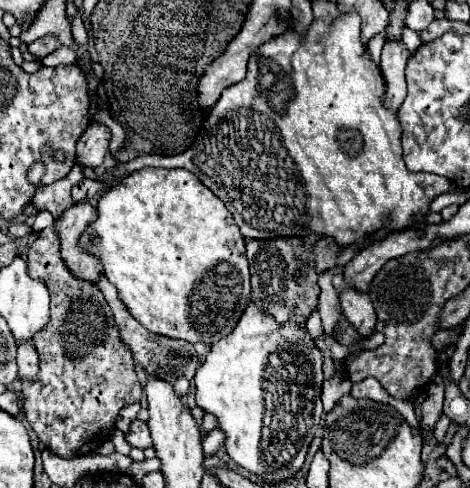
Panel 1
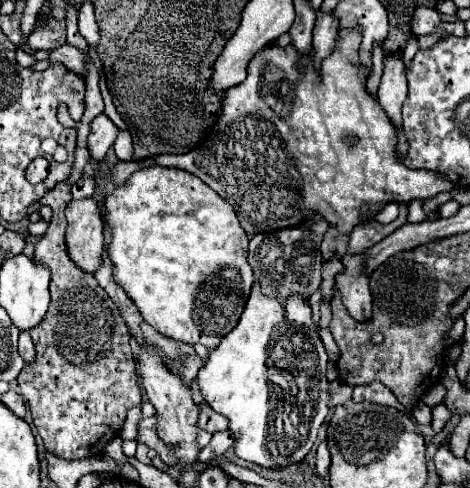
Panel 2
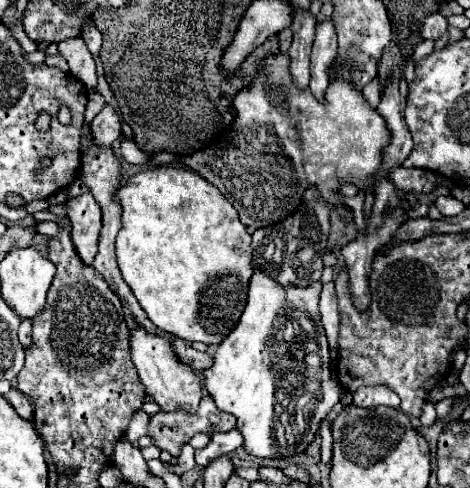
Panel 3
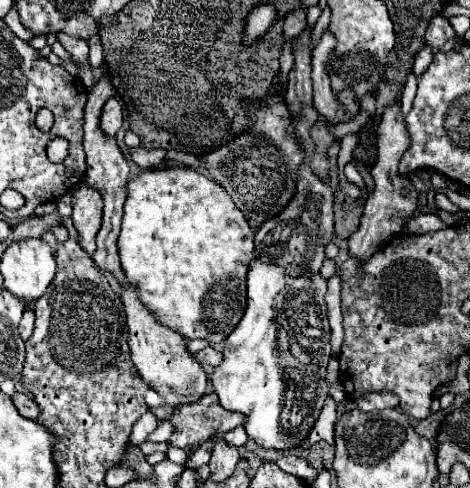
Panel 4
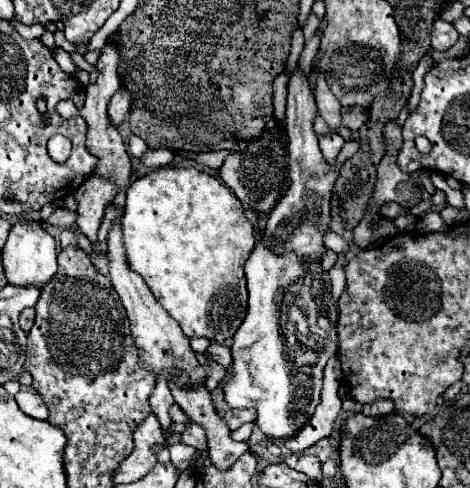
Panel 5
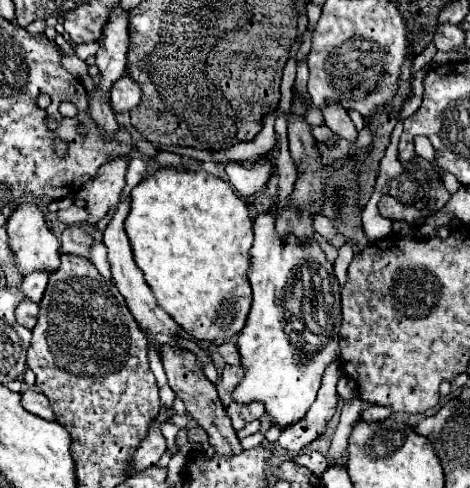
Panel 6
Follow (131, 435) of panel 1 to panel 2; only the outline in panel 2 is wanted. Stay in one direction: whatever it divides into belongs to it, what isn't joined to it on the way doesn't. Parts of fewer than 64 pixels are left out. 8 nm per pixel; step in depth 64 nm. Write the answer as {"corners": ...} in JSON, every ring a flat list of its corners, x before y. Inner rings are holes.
{"corners":[[156,416,142,418,142,420,138,422,136,442,146,444,148,448,154,448,154,450,158,452,158,456,160,456,166,464,172,462,172,456,168,456,168,448,164,448,164,444,160,444,160,440,156,440]]}

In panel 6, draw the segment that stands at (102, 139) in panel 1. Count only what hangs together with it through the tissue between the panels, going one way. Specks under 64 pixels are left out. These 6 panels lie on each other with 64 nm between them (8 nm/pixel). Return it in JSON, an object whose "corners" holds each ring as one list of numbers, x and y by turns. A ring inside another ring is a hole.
{"corners":[[124,74,112,88,112,96,110,96,110,104,114,114,120,112,128,112,130,108,134,108,140,102,140,88,136,82,130,80,128,74]]}

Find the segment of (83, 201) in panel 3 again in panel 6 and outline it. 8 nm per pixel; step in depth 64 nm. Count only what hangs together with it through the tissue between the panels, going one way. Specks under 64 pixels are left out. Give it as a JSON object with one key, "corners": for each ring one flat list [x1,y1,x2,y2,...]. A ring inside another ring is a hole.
{"corners":[[116,158,100,166,96,176,88,180,80,192,76,194,84,200,84,208,88,210,86,222,94,228,112,206,118,204,120,192,124,188,124,178,128,170,128,158]]}

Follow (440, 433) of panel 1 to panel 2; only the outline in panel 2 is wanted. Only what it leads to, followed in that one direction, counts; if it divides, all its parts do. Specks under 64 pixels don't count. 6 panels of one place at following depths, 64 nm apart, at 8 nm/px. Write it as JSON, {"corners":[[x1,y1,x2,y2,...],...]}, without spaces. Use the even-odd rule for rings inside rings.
{"corners":[[440,403,432,408,432,429,439,433,452,416,452,413,446,408,444,403]]}

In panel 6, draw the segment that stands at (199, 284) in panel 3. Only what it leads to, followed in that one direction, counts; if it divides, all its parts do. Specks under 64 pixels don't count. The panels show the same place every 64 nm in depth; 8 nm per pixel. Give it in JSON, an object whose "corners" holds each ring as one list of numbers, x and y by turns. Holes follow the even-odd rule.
{"corners":[[160,168,158,172,154,172,152,176,146,176,138,186,132,188,130,192,130,212,126,216,124,222,128,240,132,244,132,256,136,266,142,270,144,280,148,282,150,290,154,292,158,304,176,320,178,326,182,326,190,336,194,338,204,338,210,342,228,342,232,340,246,324,246,316,248,316,248,308,252,306,252,290,248,284,248,252,252,248,254,242,254,232,252,232,252,220,250,220,250,212,244,204,244,200,240,196,236,196,236,192,232,190,232,186,220,178,216,178,210,172,202,172,202,170,180,170,180,168]]}

